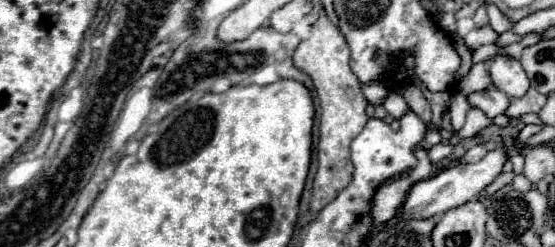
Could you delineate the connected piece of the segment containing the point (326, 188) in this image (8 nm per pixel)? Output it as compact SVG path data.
M319 16L311 24L309 38L301 40L293 54L293 64L301 72L305 72L315 86L315 92L319 96L321 106L321 118L319 118L319 146L317 146L317 174L313 180L313 196L311 196L311 216L315 216L323 206L327 206L339 190L343 190L353 176L353 164L349 160L349 146L357 132L363 130L367 124L367 100L361 92L361 82L349 68L349 46L337 26L327 18Z

